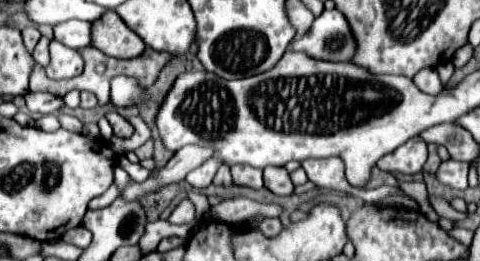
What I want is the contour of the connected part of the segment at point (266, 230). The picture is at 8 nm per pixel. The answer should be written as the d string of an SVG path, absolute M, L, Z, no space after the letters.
M263 219L259 225L257 225L257 229L263 233L263 235L267 235L267 237L275 237L275 235L279 235L281 233L281 229L283 229L283 225L281 225L281 221L279 219Z

